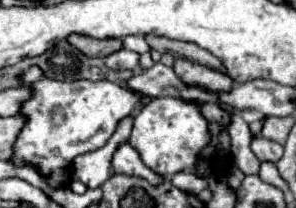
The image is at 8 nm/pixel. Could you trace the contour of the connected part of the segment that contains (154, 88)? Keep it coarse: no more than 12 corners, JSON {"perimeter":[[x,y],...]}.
{"perimeter":[[153,64],[127,80],[131,90],[217,102],[213,92],[183,84],[173,68]]}

